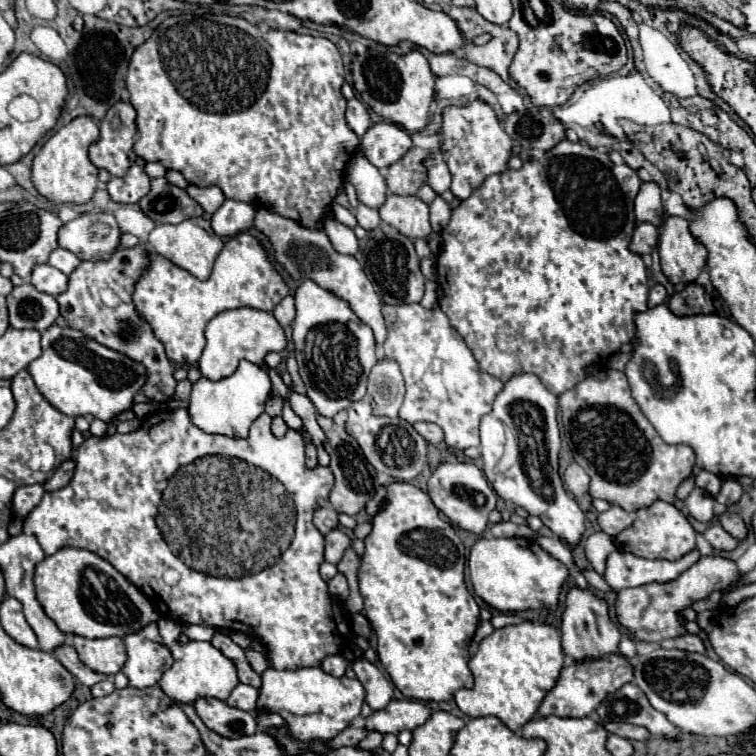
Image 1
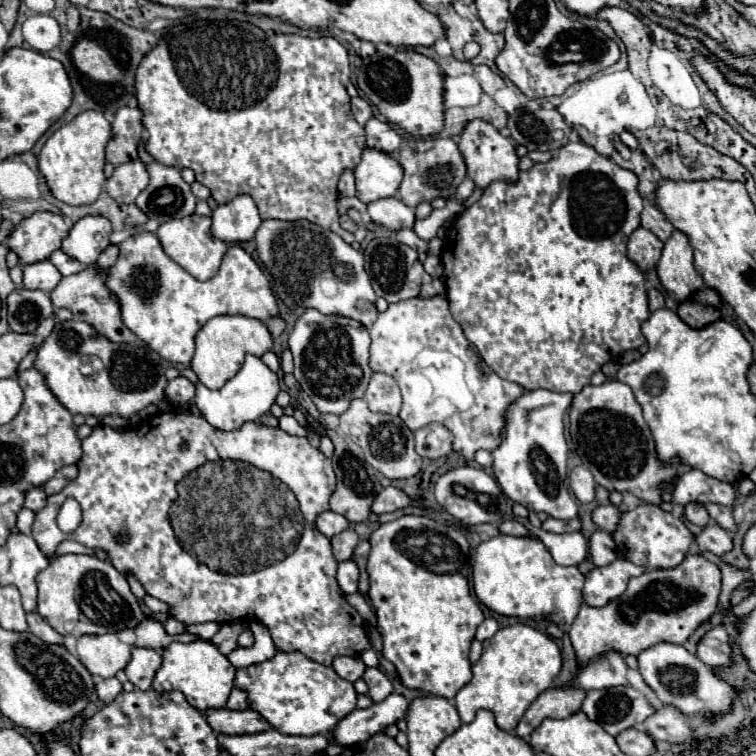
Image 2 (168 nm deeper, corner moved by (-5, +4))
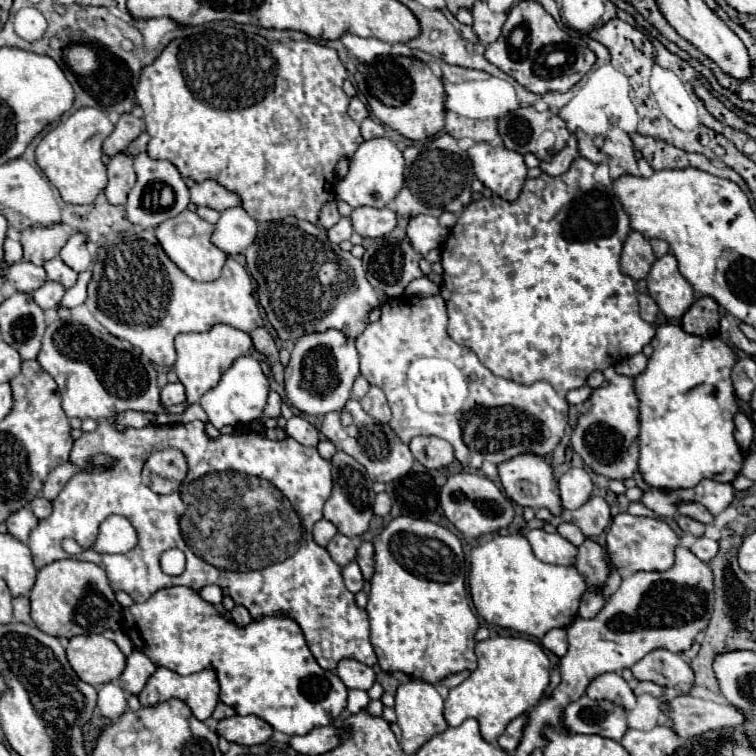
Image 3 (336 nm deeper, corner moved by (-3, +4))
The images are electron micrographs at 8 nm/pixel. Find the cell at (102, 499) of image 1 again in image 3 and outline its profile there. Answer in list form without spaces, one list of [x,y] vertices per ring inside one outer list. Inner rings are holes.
[[[103,421],[95,431],[83,433],[81,439],[75,441],[71,461],[79,467],[79,473],[71,477],[65,489],[53,499],[51,515],[39,519],[27,541],[37,569],[65,557],[93,561],[105,569],[111,587],[129,593],[135,603],[145,603],[157,591],[177,585],[191,589],[217,585],[225,597],[243,605],[253,619],[289,617],[295,621],[315,661],[327,671],[335,669],[337,663],[347,657],[365,665],[377,663],[369,641],[367,613],[355,605],[355,595],[345,589],[341,567],[309,533],[309,527],[323,517],[323,505],[333,485],[331,465],[315,447],[305,447],[293,437],[271,441],[263,433],[223,435],[213,441],[205,435],[203,421],[191,421],[187,425],[149,423],[147,427],[127,431],[115,431],[109,421]],[[167,447],[179,449],[189,463],[187,489],[181,497],[179,493],[157,495],[139,479],[147,457]],[[95,455],[109,455],[115,463],[111,467],[87,469],[87,461]],[[237,477],[241,481],[249,477],[249,485],[241,489],[241,485],[235,483]],[[213,479],[219,479],[221,485],[215,485]],[[275,491],[281,491],[279,499]],[[201,499],[207,501],[207,511],[201,507]],[[239,503],[241,507],[237,509]],[[111,513],[131,521],[137,529],[139,543],[123,555],[99,555],[89,551],[99,525]],[[243,517],[245,521],[241,521]],[[65,537],[83,545],[85,553],[65,553],[61,547]],[[175,547],[187,557],[187,569],[179,577],[165,575],[159,565],[161,555]]]

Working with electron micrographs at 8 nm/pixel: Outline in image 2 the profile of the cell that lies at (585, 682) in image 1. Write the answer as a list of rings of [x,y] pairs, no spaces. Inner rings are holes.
[[[577,685],[569,687],[551,687],[545,693],[541,693],[531,707],[527,709],[527,713],[519,719],[519,725],[515,727],[515,735],[525,739],[531,735],[531,731],[545,719],[545,717],[555,717],[555,719],[563,719],[569,717],[571,713],[581,709],[581,701],[585,697],[585,691],[581,691]]]

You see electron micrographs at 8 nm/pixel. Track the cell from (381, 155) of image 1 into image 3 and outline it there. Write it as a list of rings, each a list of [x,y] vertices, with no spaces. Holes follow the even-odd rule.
[[[367,117],[363,123],[361,123],[361,135],[363,139],[375,139],[375,137],[385,137],[385,127],[377,121],[373,121],[371,117]]]

